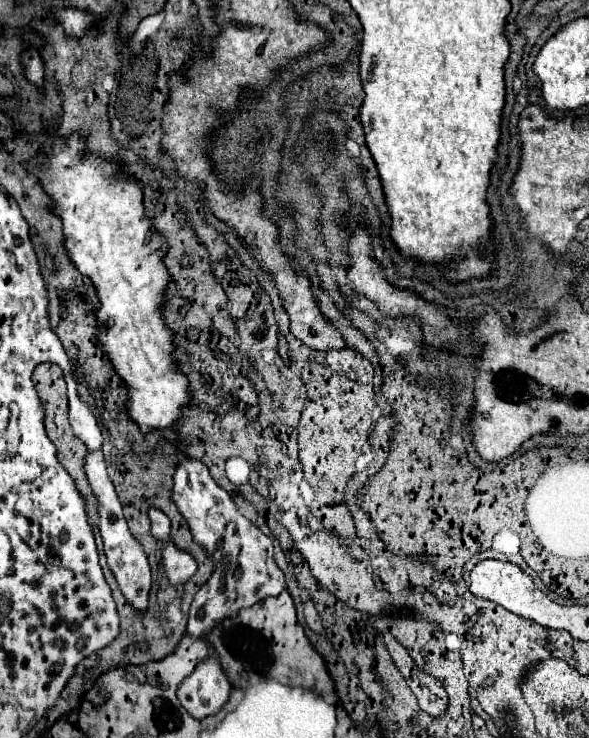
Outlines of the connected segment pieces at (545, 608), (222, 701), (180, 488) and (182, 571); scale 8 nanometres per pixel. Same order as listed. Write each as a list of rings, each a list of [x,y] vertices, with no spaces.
[[[480,561],[470,573],[470,587],[468,589],[476,597],[490,599],[490,601],[502,605],[504,609],[524,617],[524,619],[536,621],[542,627],[558,629],[558,625],[562,625],[562,609],[558,609],[558,605],[534,585],[530,575],[526,575],[518,565],[512,565],[508,561]]]
[[[212,655],[202,659],[194,673],[178,685],[178,699],[194,719],[204,719],[216,715],[226,705],[230,689],[232,685],[222,671],[220,657]]]
[[[178,455],[178,459],[174,503],[188,521],[194,541],[198,541],[208,555],[214,555],[214,575],[196,593],[188,617],[188,635],[204,637],[218,621],[234,617],[242,607],[250,607],[268,595],[280,595],[282,589],[286,589],[286,579],[274,563],[272,539],[238,511],[230,493],[214,483],[200,461],[192,461],[186,455]]]
[[[176,547],[162,549],[162,565],[166,567],[166,575],[168,575],[170,583],[174,583],[174,585],[186,583],[198,567],[196,559],[190,553],[180,551]]]

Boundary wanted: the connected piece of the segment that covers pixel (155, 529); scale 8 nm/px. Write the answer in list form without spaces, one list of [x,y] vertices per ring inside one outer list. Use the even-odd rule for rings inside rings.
[[[154,507],[148,513],[150,513],[150,521],[152,521],[152,535],[156,539],[168,539],[170,537],[170,519]]]

